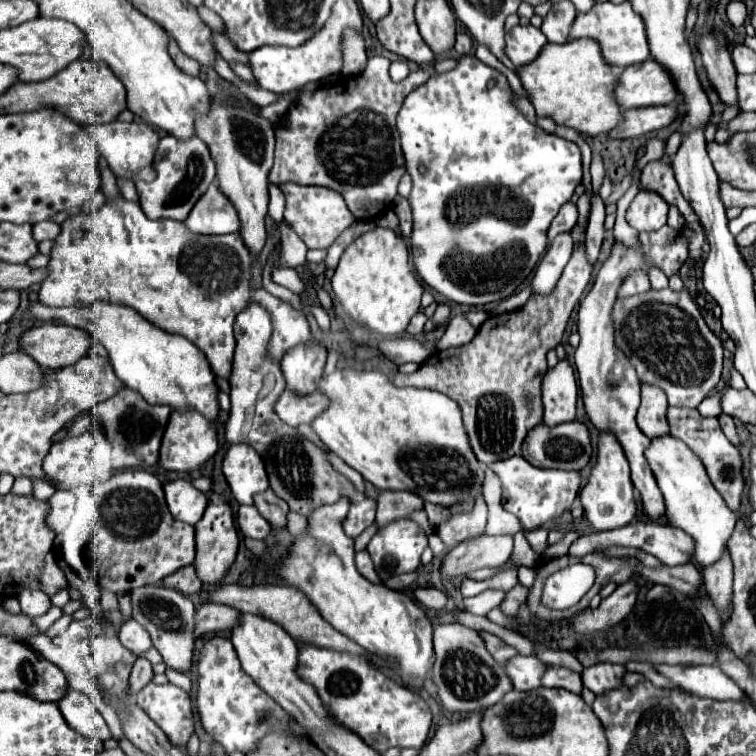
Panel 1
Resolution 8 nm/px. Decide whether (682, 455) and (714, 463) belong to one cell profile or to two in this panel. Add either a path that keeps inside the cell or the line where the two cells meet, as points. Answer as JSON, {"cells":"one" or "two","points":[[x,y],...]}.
{"cells":"two","points":[[669,433],[673,437],[684,441],[689,446],[689,449],[701,458],[710,482],[721,494],[727,507],[731,511],[738,513]]}

